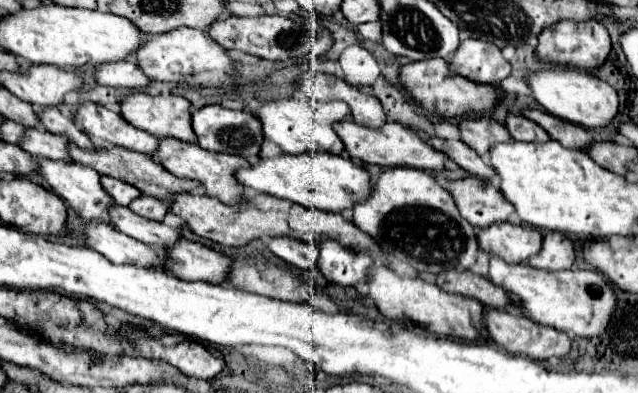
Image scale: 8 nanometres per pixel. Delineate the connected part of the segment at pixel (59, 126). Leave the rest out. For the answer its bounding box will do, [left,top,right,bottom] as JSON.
[37,107,95,149]

